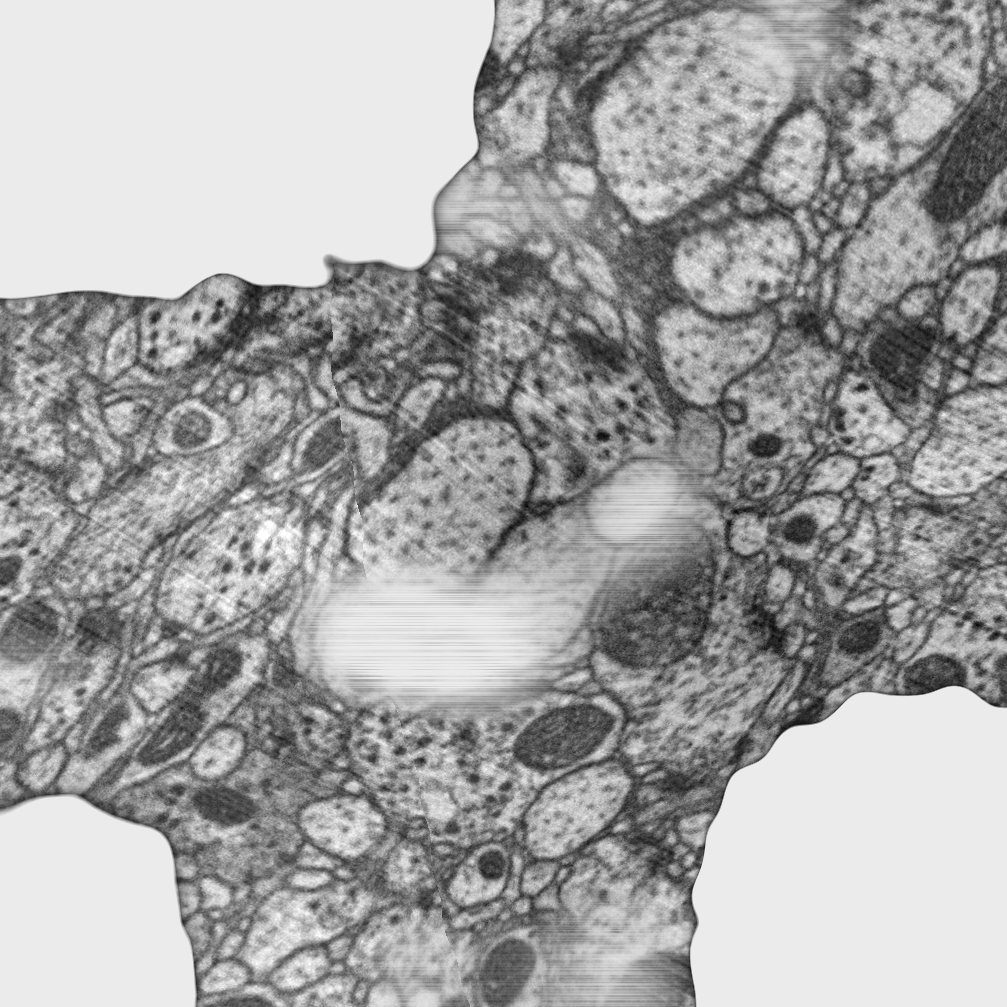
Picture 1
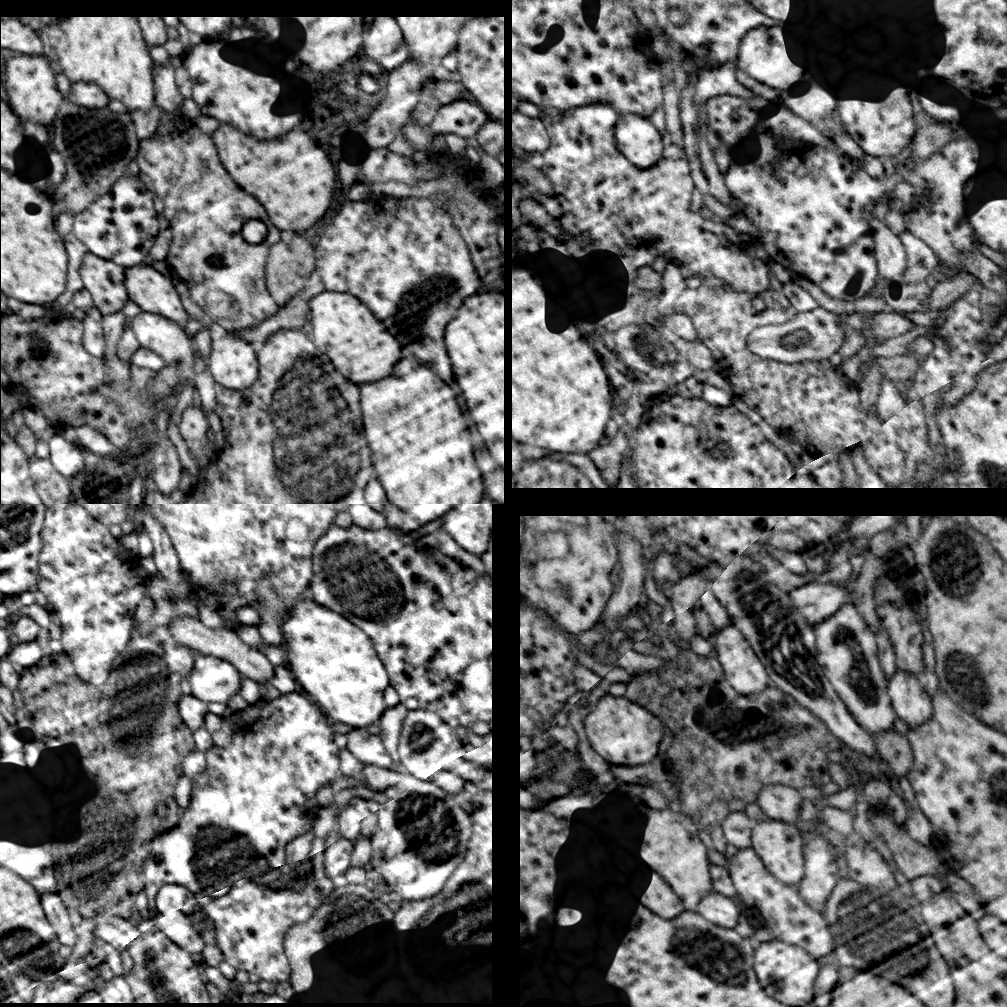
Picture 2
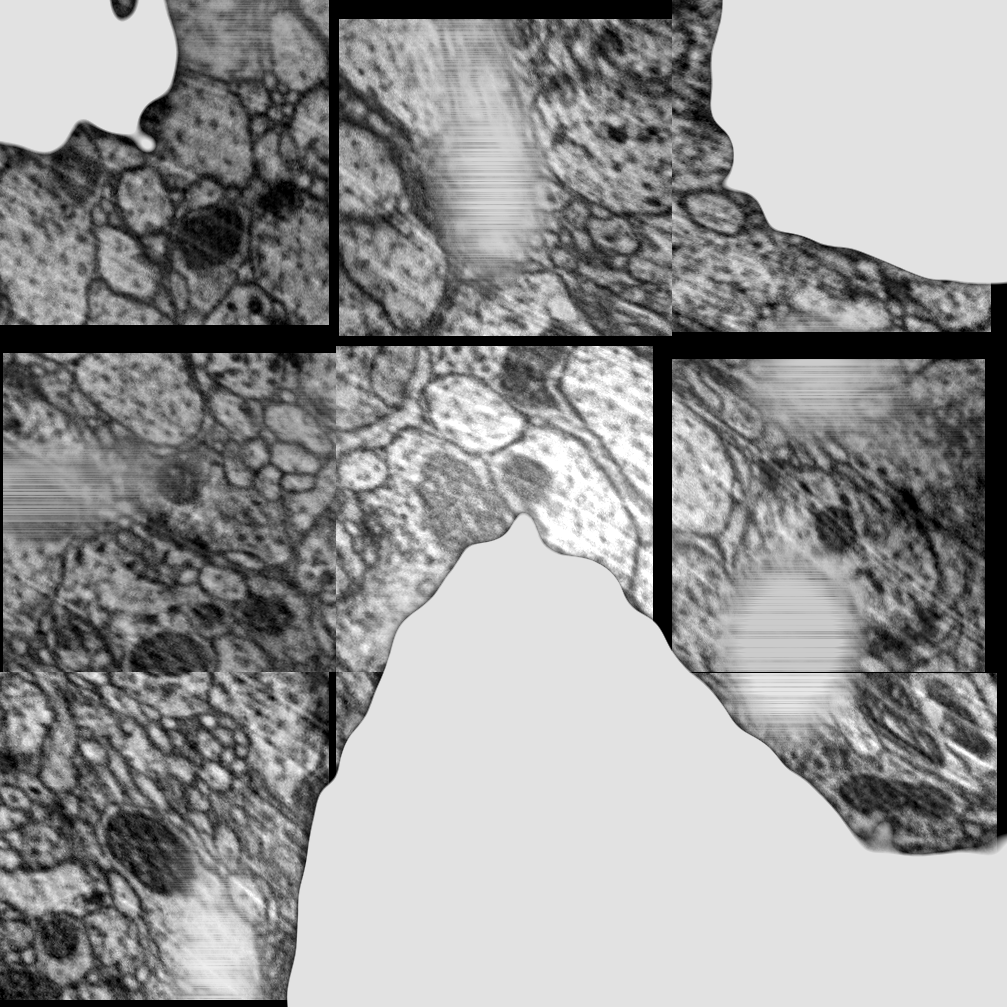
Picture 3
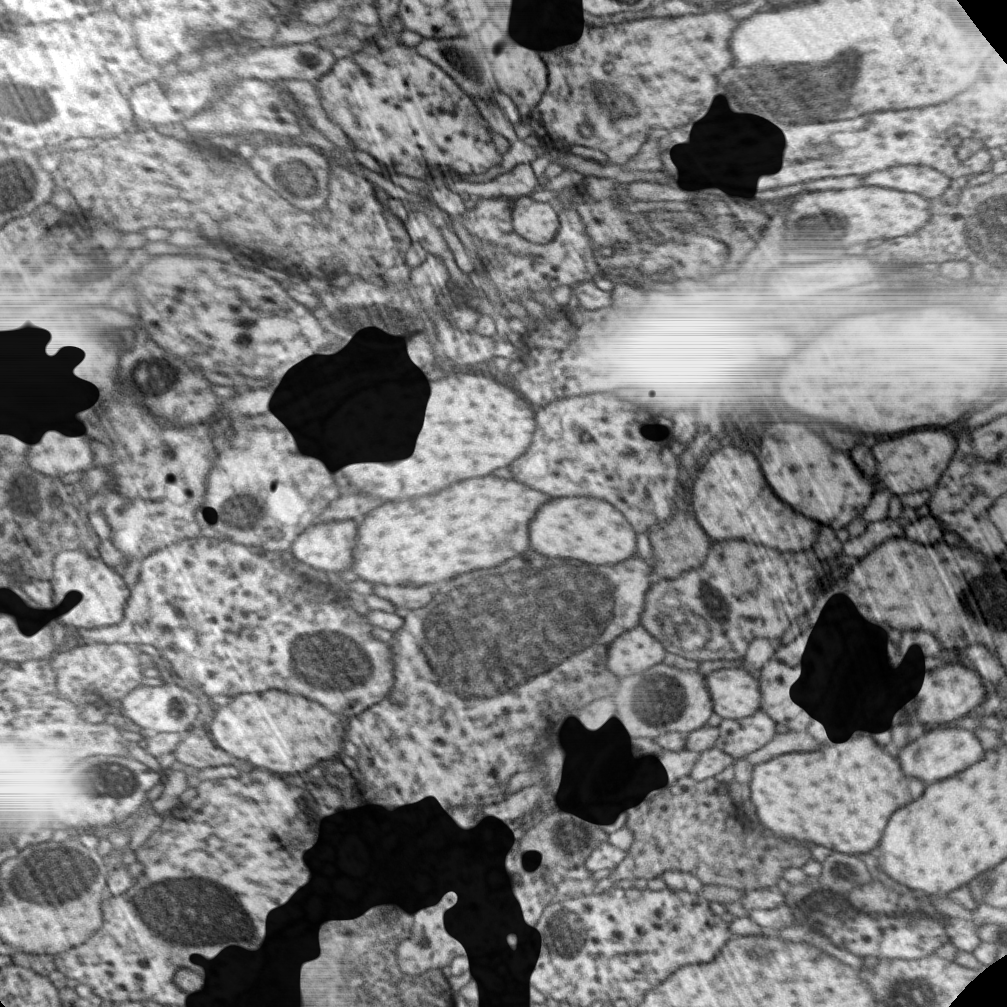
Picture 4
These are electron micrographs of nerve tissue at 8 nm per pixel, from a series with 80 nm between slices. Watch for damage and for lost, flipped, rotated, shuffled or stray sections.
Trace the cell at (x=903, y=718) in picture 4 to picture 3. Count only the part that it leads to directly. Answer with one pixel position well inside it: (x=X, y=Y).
(x=141, y=194)

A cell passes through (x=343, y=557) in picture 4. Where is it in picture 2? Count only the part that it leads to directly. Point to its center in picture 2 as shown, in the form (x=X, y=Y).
(x=471, y=522)

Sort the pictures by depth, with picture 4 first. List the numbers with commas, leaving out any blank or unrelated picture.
4, 1, 2, 3

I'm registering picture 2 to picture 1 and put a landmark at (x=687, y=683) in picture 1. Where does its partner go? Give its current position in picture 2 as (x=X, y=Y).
(x=259, y=513)

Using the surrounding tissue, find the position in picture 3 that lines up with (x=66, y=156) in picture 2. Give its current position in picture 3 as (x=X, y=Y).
(x=182, y=266)

